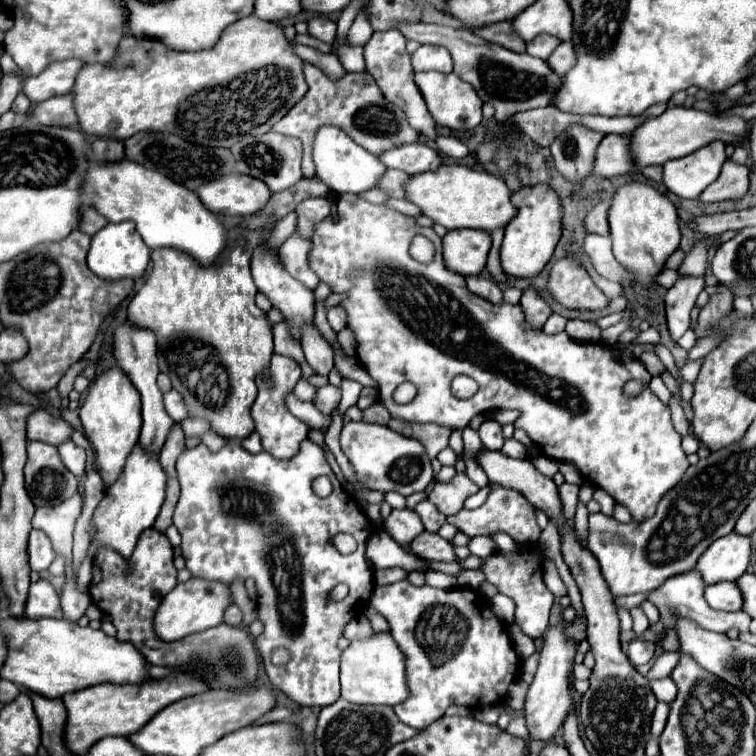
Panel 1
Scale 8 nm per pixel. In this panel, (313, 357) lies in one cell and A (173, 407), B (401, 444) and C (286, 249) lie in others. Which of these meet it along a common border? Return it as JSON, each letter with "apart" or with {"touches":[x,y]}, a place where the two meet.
{"A":"apart","B":"apart","C":"apart"}

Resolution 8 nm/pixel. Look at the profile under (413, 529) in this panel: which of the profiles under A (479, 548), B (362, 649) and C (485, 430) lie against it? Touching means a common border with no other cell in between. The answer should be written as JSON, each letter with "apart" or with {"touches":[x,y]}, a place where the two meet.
{"A":"apart","B":"apart","C":"apart"}

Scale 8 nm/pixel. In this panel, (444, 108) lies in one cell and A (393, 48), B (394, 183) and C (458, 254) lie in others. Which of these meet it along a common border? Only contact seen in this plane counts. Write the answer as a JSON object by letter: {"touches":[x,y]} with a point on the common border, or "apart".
{"A":{"touches":[424,100]},"B":"apart","C":"apart"}

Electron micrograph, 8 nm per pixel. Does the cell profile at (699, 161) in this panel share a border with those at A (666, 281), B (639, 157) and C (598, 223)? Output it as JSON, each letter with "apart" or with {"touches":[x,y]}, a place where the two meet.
{"A":"apart","B":{"touches":[696,150]},"C":"apart"}

